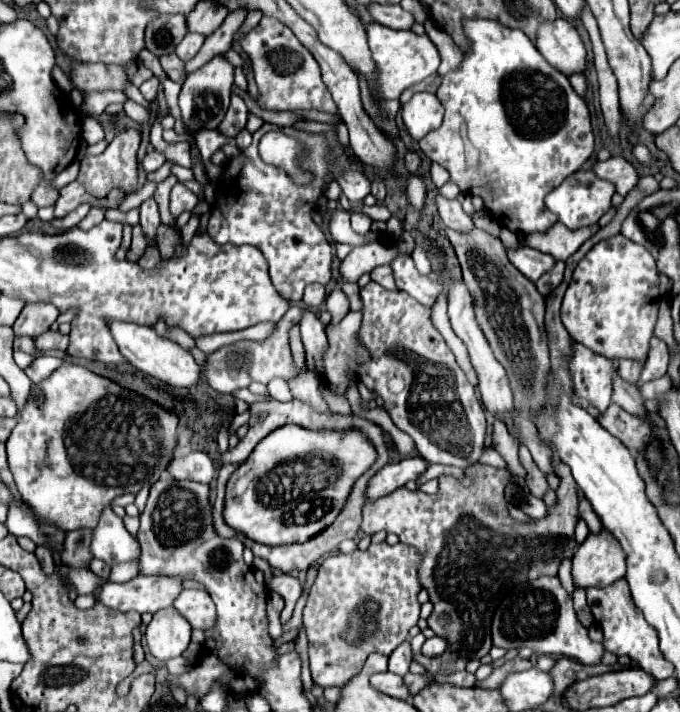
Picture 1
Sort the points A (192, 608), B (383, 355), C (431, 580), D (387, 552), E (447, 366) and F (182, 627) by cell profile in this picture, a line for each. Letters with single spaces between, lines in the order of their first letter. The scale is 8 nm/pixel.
A
B E
C
D
F

